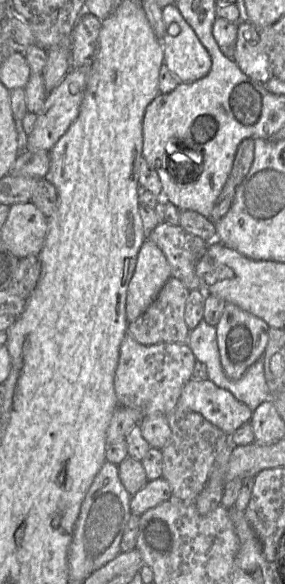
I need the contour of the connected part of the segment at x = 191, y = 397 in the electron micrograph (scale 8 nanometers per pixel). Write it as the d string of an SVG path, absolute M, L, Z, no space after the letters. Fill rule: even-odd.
M191 378L184 385L176 406L199 413L228 436L249 423L253 414L231 392L218 387L209 379Z

